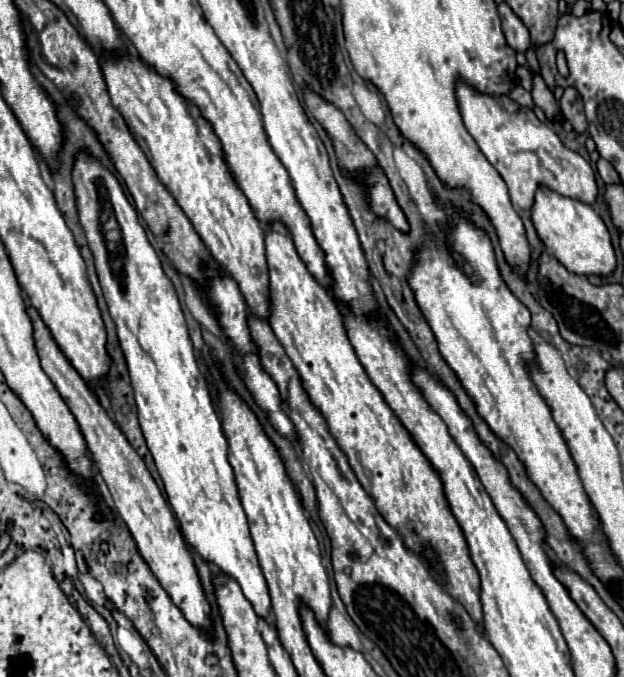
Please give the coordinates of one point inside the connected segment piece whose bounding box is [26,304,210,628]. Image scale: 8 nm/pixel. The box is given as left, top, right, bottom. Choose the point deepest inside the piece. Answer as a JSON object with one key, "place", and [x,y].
{"place":[137,500]}

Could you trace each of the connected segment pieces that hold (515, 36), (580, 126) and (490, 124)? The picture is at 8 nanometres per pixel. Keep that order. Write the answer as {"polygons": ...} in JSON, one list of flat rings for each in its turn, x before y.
{"polygons":[[[506,2,498,4,498,14,500,14,500,18,502,18,502,30,504,30,504,36,506,36,508,44,510,44,514,50,524,52,524,50,530,46,528,28,524,28,522,20,512,12,512,8,510,8]],[[566,88,562,98,560,98,560,110,562,116,574,126,576,132,586,132,588,124,586,124,586,116,584,116,584,108,582,108,582,98,576,92,576,88]],[[458,84,456,96,470,136,504,178,516,208,520,206,522,210,530,210,540,184,566,198,594,204,598,198,598,184,592,166,580,154,568,150,546,124,538,122,532,110,516,104,508,96,484,96,466,84]]]}

